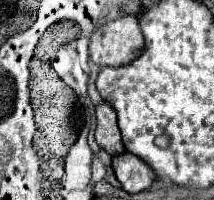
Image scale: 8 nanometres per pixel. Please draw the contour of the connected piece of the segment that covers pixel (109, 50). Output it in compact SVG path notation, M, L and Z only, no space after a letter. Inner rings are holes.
M119 16L99 26L89 40L89 56L97 66L123 66L143 50L143 34L135 16Z

